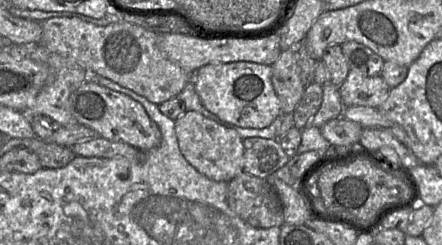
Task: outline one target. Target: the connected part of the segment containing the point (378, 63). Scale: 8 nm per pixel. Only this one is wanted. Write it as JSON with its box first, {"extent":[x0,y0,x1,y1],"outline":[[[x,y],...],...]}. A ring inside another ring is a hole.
{"extent":[341,41,385,77],"outline":[[[355,41],[345,42],[341,47],[351,71],[367,77],[381,75],[385,61],[374,51]]]}

